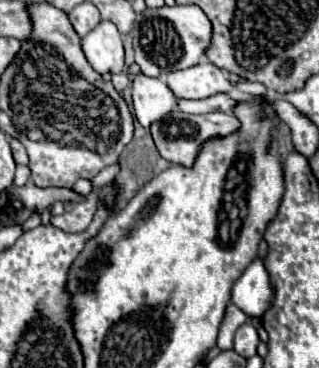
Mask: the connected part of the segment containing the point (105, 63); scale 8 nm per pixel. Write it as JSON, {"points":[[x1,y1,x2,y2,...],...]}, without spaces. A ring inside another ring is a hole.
{"points":[[99,22,83,40,83,52,99,74,115,74,123,70,123,40,113,22]]}

